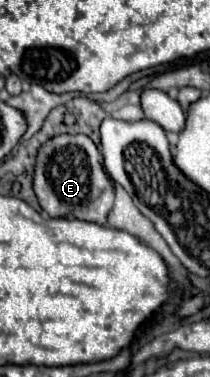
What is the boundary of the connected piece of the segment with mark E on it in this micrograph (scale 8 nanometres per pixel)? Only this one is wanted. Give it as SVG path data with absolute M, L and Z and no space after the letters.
M83 134L53 136L41 144L35 162L33 190L41 208L53 218L77 218L105 224L113 208L113 182L105 172L103 156L97 144Z

